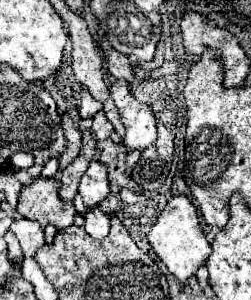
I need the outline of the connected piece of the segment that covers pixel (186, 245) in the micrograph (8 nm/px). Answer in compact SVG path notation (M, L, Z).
M172 196L158 216L158 222L148 232L148 242L152 250L158 254L158 258L166 264L170 274L174 274L182 284L196 274L200 266L206 264L206 258L210 256L210 244L198 224L198 212L194 204L186 196Z

